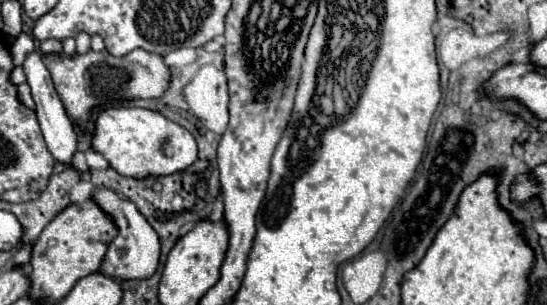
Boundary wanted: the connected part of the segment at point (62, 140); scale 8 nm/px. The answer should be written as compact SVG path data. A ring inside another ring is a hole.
M30 52L26 56L22 68L24 68L24 74L28 78L28 86L32 88L32 98L36 102L36 116L38 116L38 122L40 122L46 146L48 146L50 154L54 156L54 160L62 162L66 168L72 168L72 158L74 158L74 154L78 150L76 148L76 132L74 132L74 126L72 126L70 118L66 116L66 110L62 108L62 102L58 100L58 94L54 92L54 86L52 86L52 80L50 80L50 72L46 70L46 66L42 62L42 54Z

